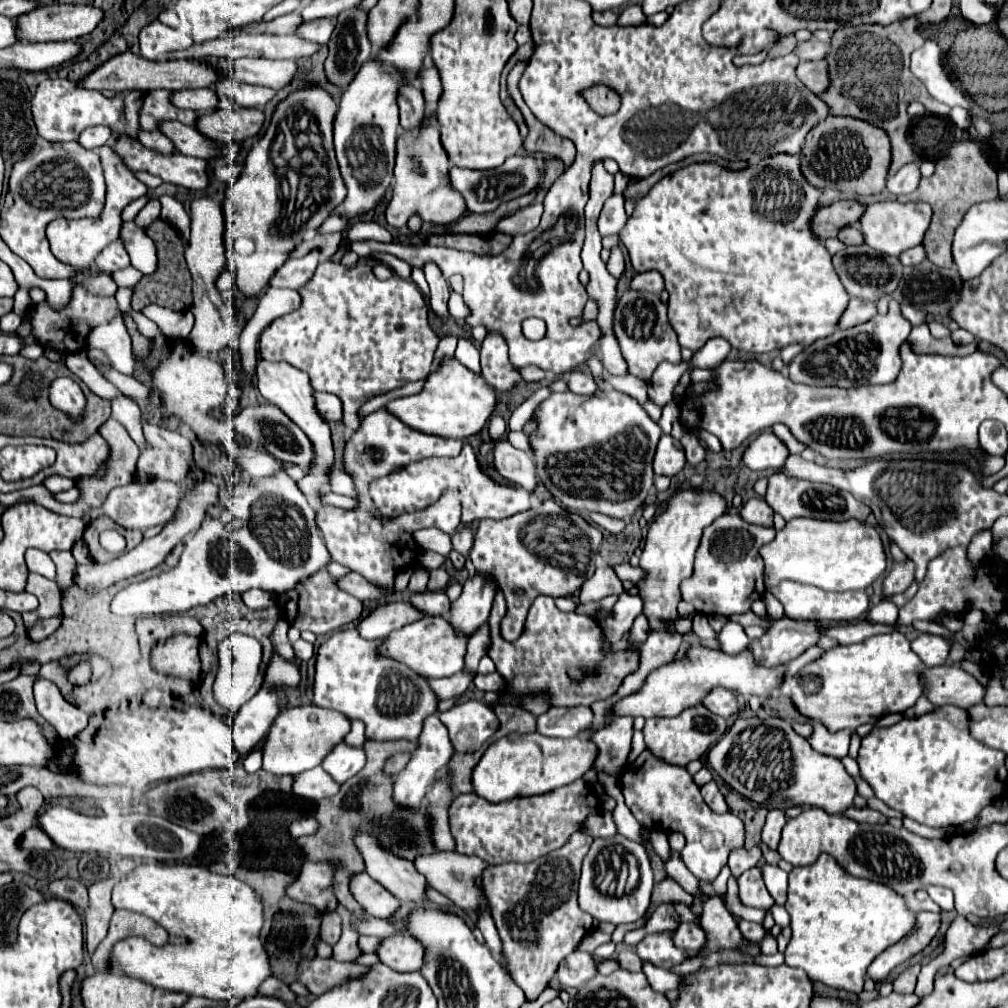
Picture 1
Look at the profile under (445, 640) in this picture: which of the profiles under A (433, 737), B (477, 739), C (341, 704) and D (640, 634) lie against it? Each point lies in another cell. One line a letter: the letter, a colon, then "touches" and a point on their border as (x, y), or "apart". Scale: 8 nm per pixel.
A: apart
B: apart
C: touches (401, 662)
D: apart

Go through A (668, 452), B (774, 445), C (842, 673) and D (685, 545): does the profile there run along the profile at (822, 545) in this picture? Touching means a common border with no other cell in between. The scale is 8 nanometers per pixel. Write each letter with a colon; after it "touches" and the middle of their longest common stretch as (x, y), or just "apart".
A: apart
B: apart
C: apart
D: apart

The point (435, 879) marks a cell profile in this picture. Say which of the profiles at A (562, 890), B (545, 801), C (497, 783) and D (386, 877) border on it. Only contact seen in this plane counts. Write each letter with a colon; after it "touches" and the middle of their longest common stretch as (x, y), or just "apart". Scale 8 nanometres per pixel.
A: touches (483, 889)
B: touches (474, 855)
C: apart
D: touches (421, 873)

